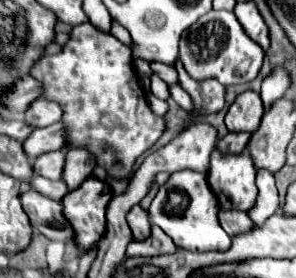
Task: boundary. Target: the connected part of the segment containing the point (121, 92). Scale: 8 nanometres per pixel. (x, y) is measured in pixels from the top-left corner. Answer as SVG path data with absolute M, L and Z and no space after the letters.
M81 23L73 27L71 37L63 45L61 53L41 57L29 71L29 75L43 85L43 99L55 101L63 109L61 123L67 131L67 147L63 147L63 151L69 151L73 147L87 149L89 155L95 159L95 163L99 167L105 167L107 175L113 179L131 179L135 159L141 153L145 153L161 137L165 129L163 117L155 115L147 105L135 69L129 63L129 51L131 49L125 47L121 41L117 41L111 33L103 33L91 23Z

